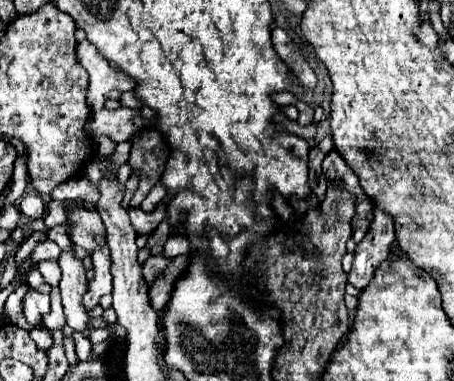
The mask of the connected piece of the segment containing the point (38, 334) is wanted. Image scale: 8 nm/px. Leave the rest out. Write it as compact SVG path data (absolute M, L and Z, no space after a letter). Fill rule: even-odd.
M32 328L30 338L36 342L38 348L48 350L52 346L52 332L48 328Z

